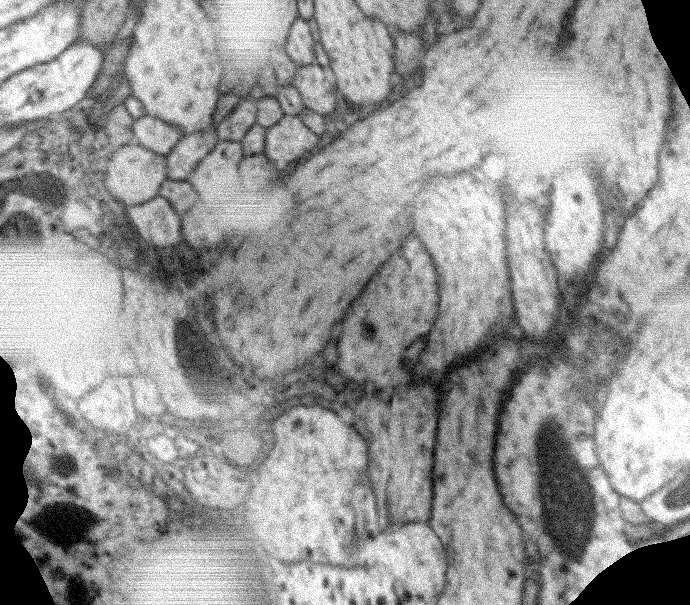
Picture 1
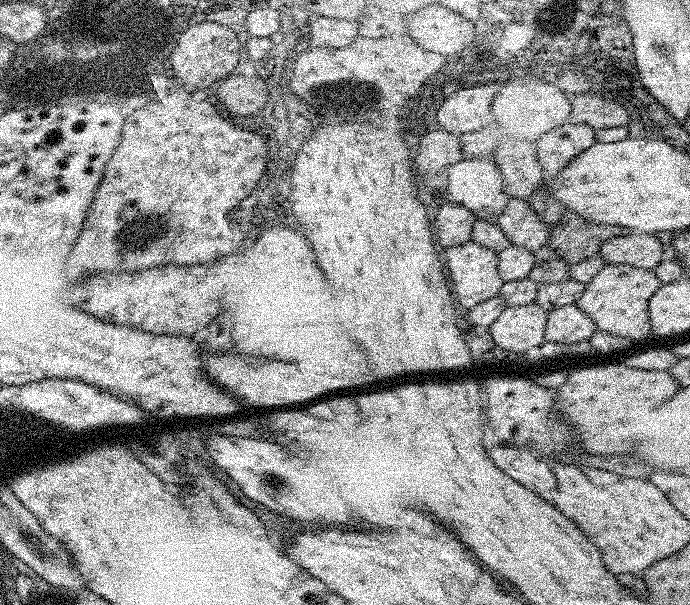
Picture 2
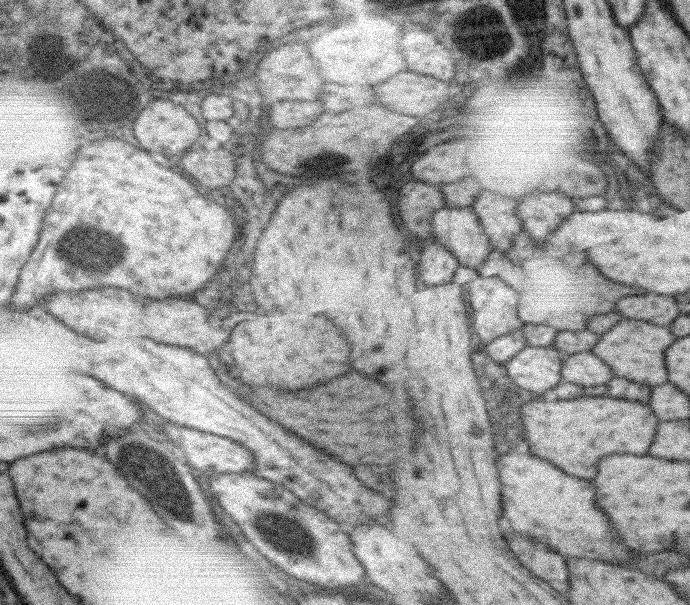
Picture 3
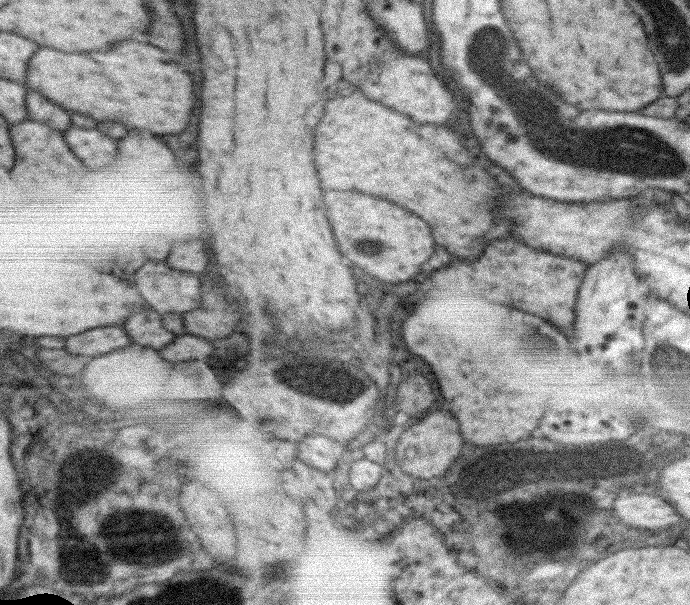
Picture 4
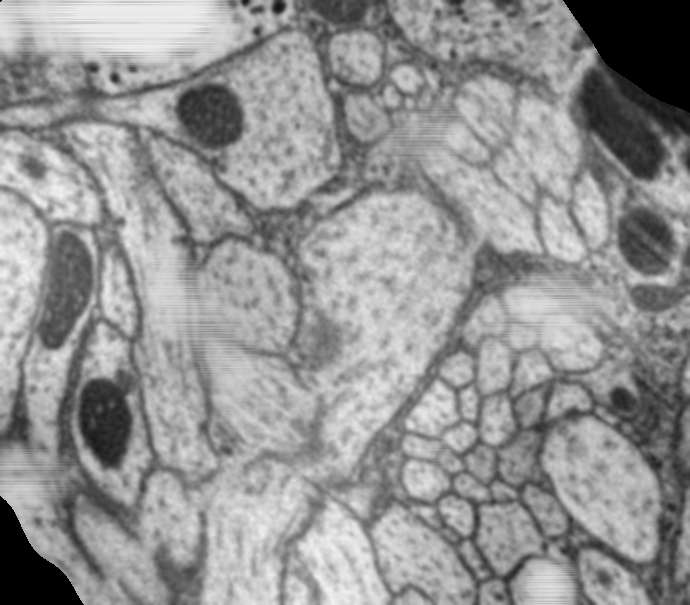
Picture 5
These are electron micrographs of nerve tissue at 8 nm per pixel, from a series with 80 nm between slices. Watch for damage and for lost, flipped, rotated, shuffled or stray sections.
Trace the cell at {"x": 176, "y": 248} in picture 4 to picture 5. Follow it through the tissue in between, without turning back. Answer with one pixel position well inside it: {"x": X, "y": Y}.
{"x": 459, "y": 371}

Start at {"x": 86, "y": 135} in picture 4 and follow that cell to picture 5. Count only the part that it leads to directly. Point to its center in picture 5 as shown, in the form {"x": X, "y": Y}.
{"x": 459, "y": 515}

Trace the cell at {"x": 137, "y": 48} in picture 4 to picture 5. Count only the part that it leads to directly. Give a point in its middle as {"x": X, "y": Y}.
{"x": 410, "y": 553}

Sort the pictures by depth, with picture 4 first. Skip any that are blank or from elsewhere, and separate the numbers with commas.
4, 1, 2, 3, 5

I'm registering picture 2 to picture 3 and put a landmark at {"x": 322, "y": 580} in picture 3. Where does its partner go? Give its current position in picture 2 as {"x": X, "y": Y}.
{"x": 320, "y": 525}

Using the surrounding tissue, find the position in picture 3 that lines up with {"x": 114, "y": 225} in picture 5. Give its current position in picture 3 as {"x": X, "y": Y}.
{"x": 139, "y": 404}

